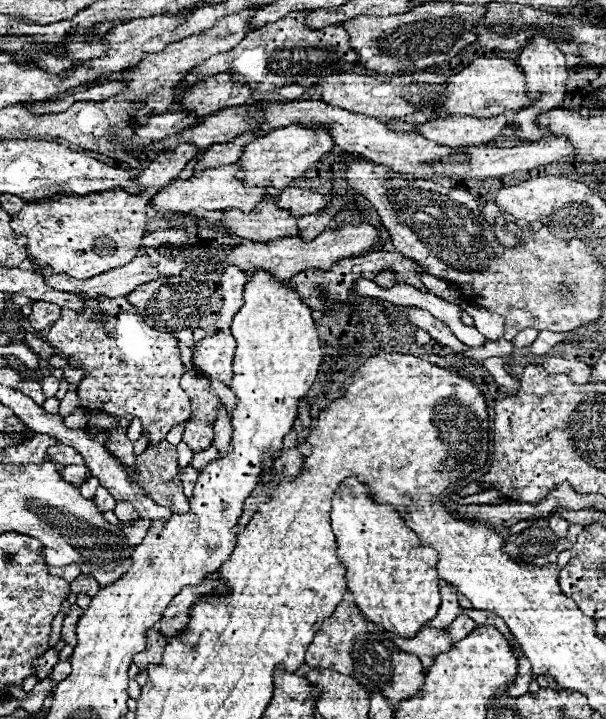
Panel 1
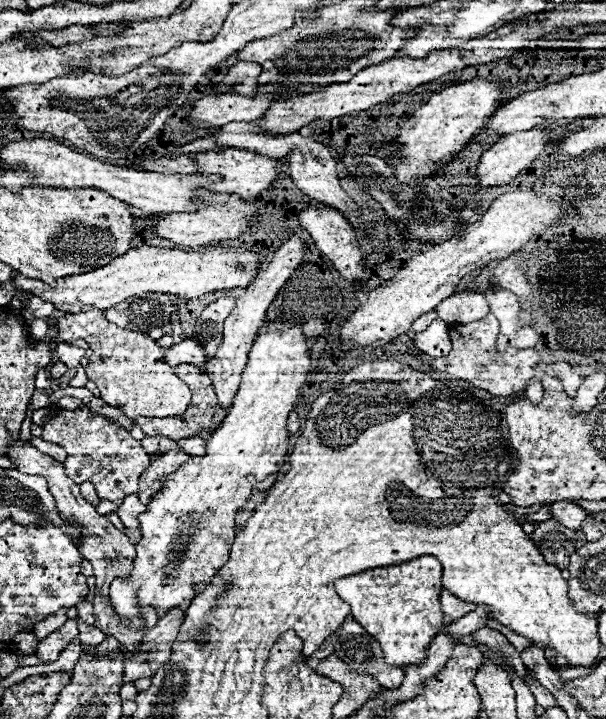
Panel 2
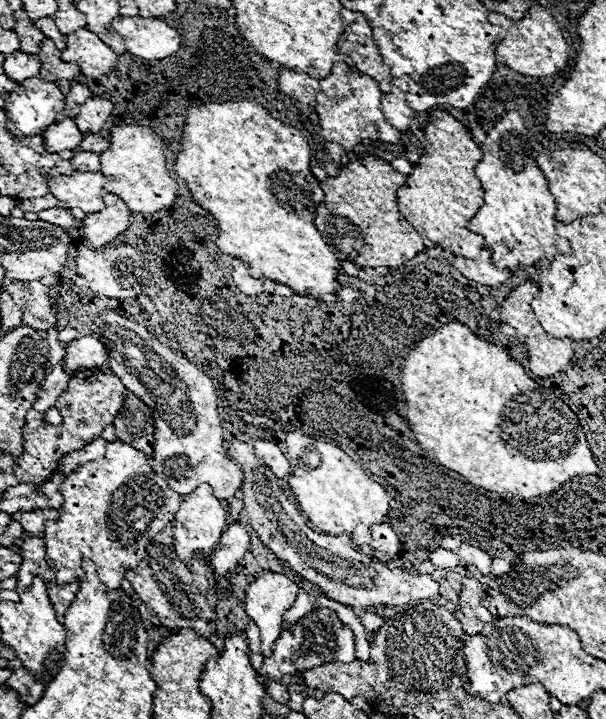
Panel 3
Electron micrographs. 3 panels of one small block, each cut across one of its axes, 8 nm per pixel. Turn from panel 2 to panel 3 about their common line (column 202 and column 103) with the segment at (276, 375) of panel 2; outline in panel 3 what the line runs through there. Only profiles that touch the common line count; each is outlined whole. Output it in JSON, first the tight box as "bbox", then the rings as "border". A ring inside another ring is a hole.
{"bbox":[44,440,182,590],"border":[[[118,440],[106,444],[106,454],[104,454],[102,458],[98,458],[98,460],[94,460],[94,462],[80,464],[78,468],[70,470],[70,472],[66,474],[66,482],[60,486],[60,490],[62,490],[64,502],[62,502],[62,506],[58,508],[58,520],[46,520],[46,530],[44,530],[46,562],[48,562],[48,566],[54,570],[54,576],[56,576],[56,584],[58,584],[58,586],[64,586],[64,584],[68,584],[68,582],[80,580],[82,574],[84,574],[84,570],[82,570],[82,560],[86,558],[86,560],[92,560],[92,562],[96,564],[96,574],[98,574],[98,578],[106,584],[106,588],[108,588],[108,590],[116,590],[116,588],[120,586],[120,582],[124,580],[126,572],[132,570],[132,568],[136,568],[136,564],[144,558],[148,540],[152,540],[154,534],[158,534],[168,522],[174,520],[174,514],[176,514],[176,510],[180,508],[180,502],[182,502],[182,496],[180,496],[178,492],[174,492],[174,490],[168,486],[168,482],[166,482],[160,474],[156,474],[156,472],[152,470],[152,466],[150,466],[150,462],[148,462],[148,456],[142,454],[142,450],[136,450],[136,448],[132,448],[132,446],[126,446],[124,442],[118,442]]]}

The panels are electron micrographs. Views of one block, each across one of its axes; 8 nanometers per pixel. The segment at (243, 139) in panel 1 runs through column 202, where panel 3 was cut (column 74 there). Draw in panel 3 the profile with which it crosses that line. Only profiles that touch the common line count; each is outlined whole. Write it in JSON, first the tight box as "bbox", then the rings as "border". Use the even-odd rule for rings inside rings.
{"bbox":[70,150,100,170],"border":[[[76,150],[74,158],[70,160],[70,164],[78,170],[100,170],[100,156],[94,152],[84,152],[84,150]]]}

